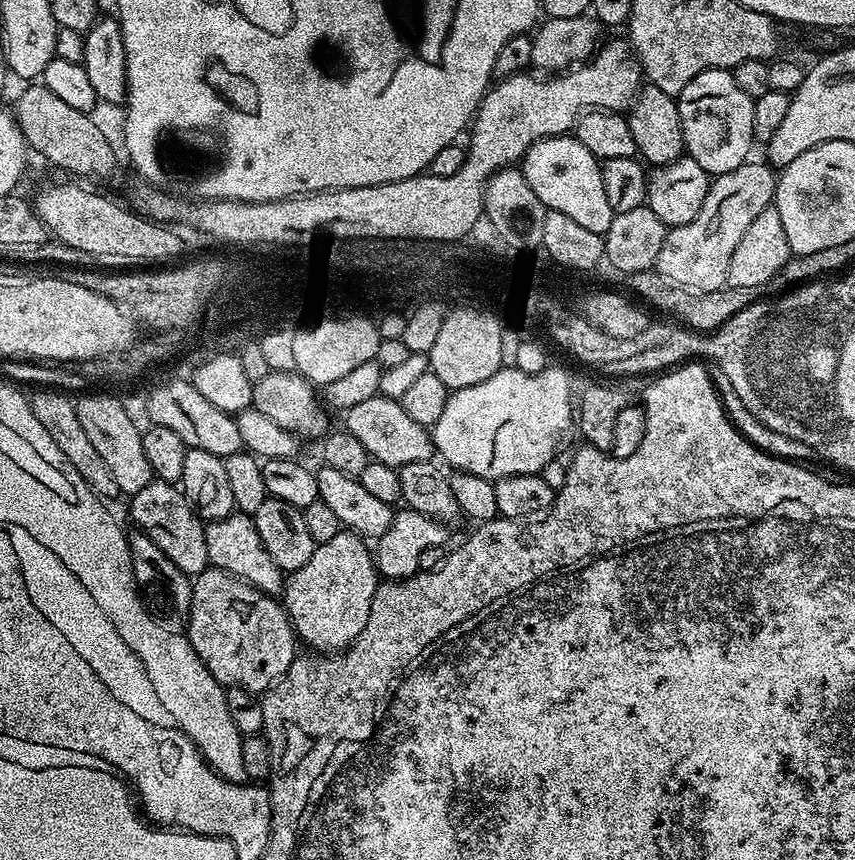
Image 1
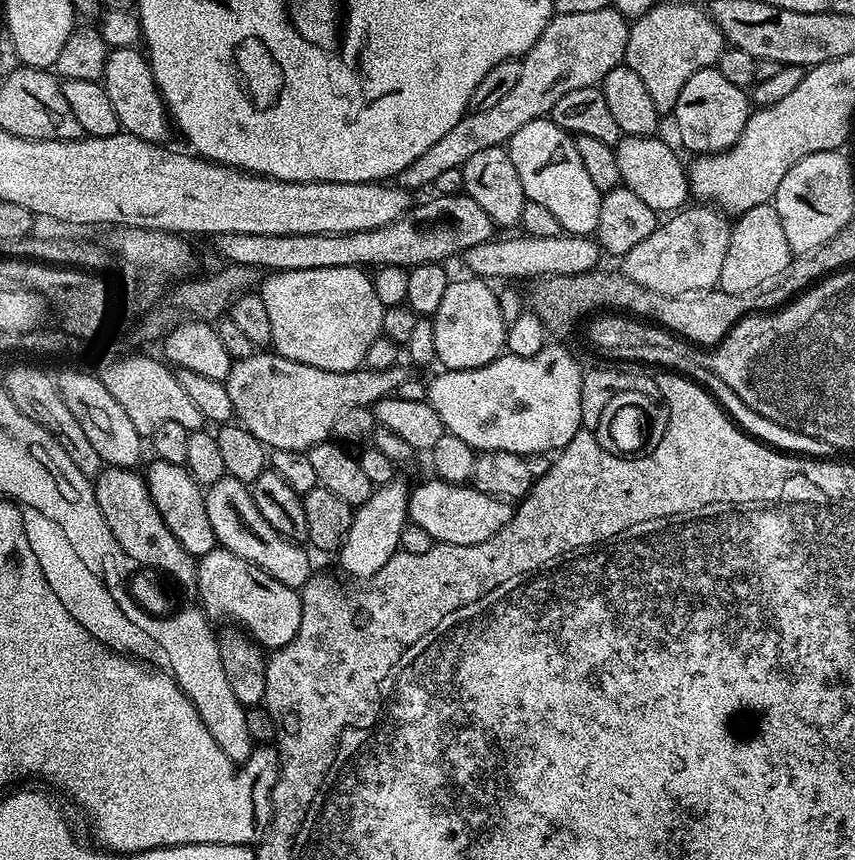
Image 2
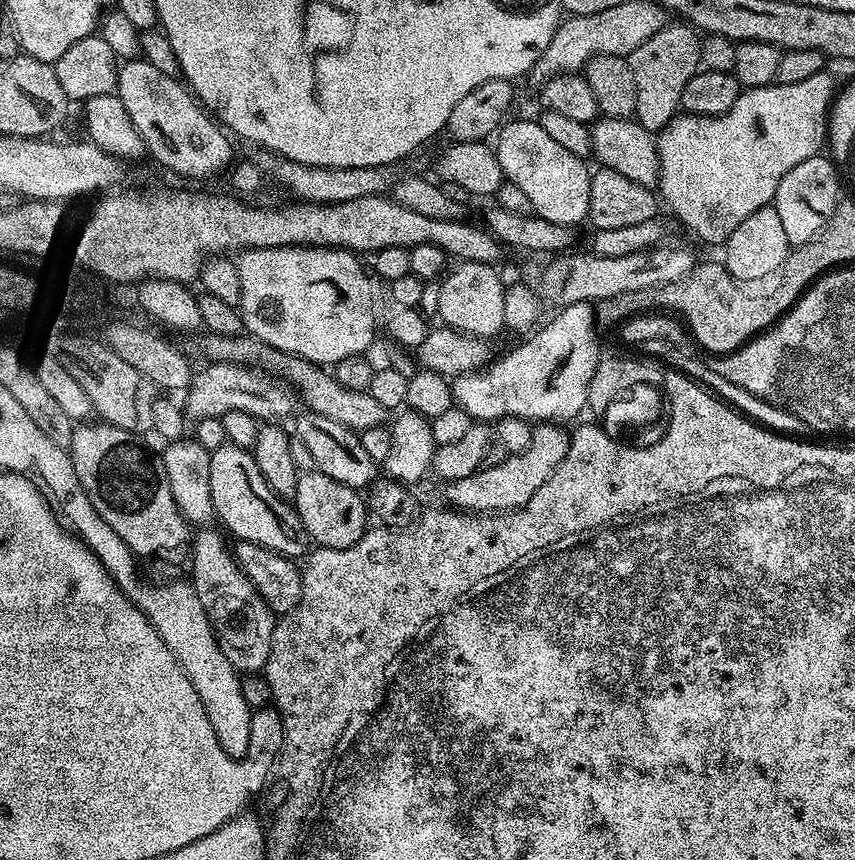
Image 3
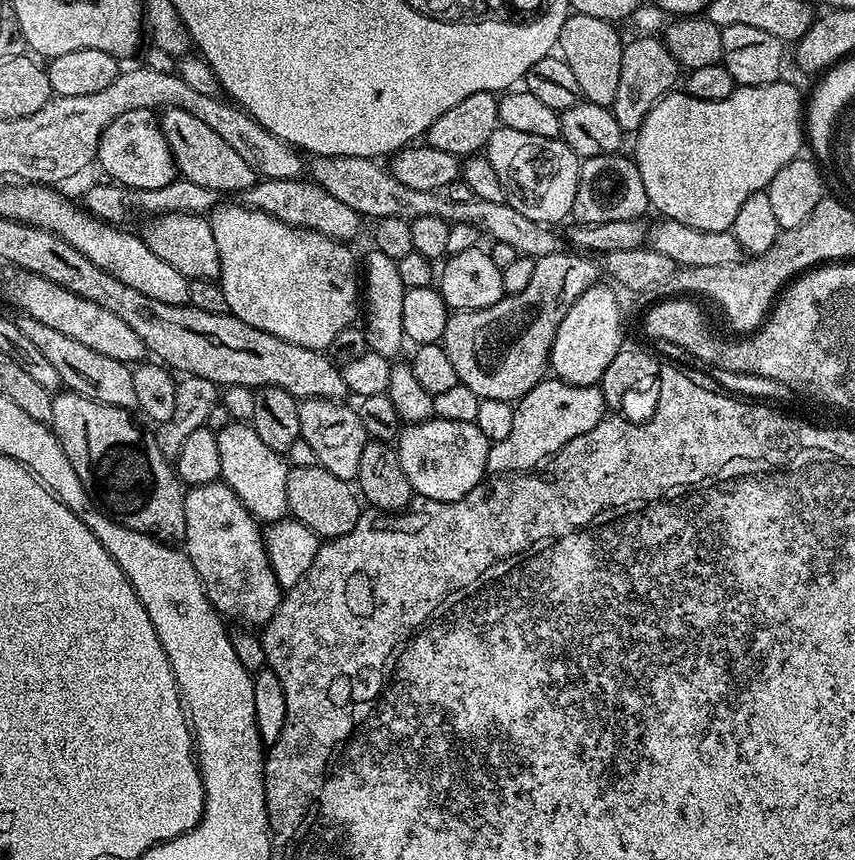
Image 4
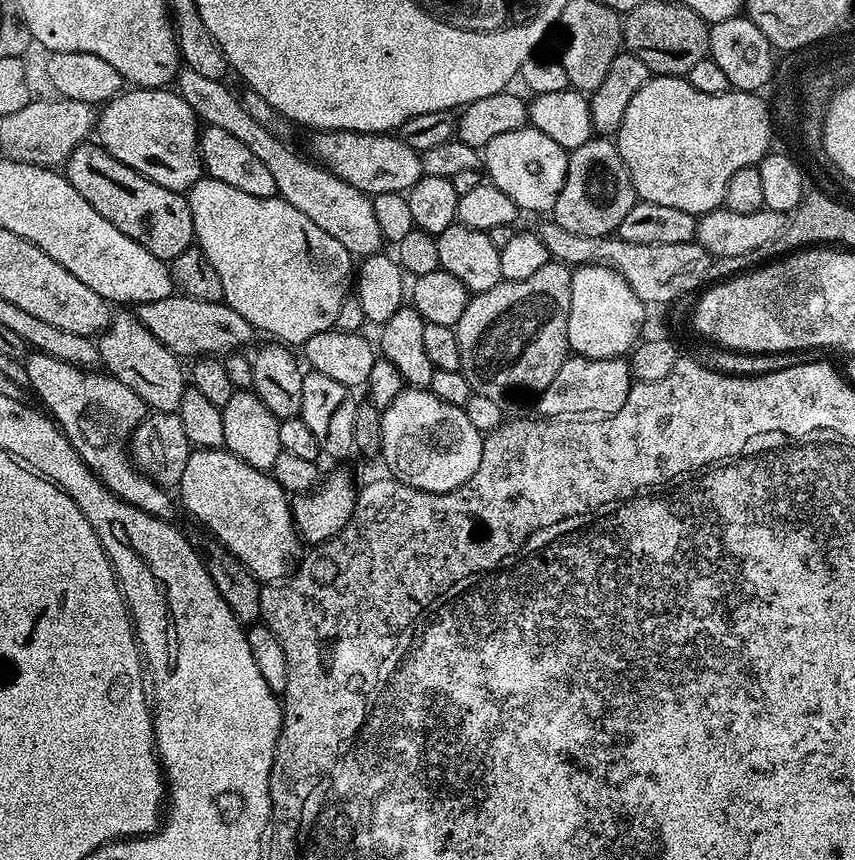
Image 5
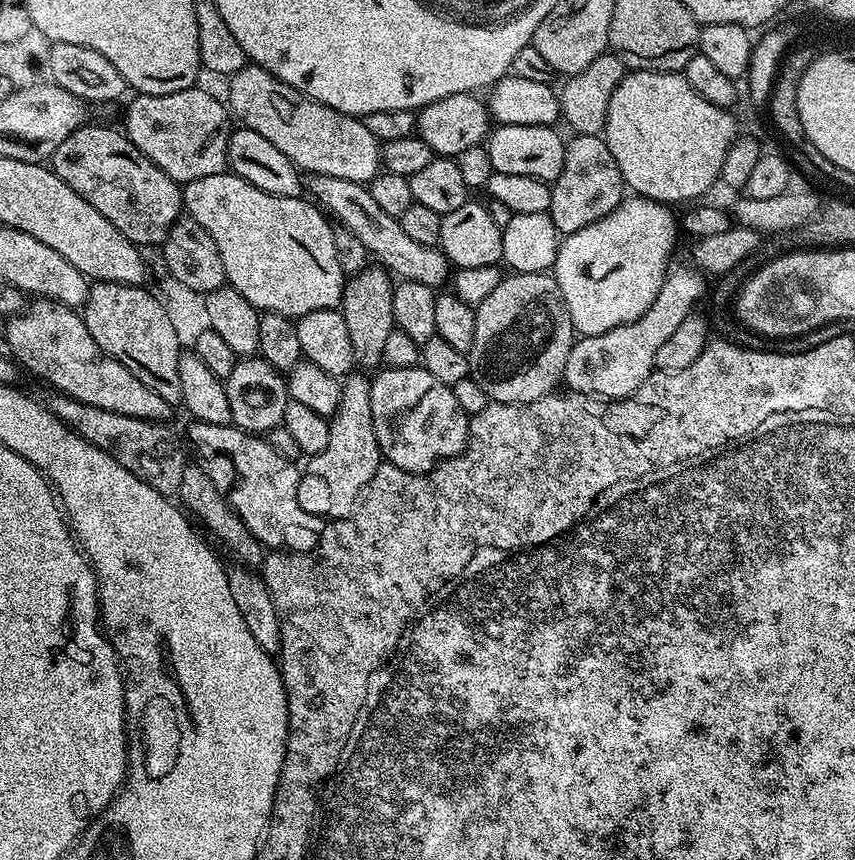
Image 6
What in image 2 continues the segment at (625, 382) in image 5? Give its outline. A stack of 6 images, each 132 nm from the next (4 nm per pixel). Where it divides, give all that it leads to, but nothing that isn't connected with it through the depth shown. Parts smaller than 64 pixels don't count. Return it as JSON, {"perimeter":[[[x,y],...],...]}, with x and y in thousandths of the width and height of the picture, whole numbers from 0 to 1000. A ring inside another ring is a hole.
{"perimeter":[[[504,556],[497,563],[483,566],[477,574],[477,602],[488,609],[508,630],[531,635],[554,635],[578,626],[592,607],[596,607],[600,587],[581,577],[574,577],[559,569],[540,563],[527,563],[513,556]]]}

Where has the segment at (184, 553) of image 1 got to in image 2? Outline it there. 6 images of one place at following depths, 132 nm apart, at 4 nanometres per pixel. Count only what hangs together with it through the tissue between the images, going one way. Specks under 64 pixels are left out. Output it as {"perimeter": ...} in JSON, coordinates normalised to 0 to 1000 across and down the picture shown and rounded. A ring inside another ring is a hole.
{"perimeter":[[[179,534],[178,541],[171,548],[171,557],[175,577],[185,598],[189,598],[189,607],[213,630],[213,635],[223,647],[230,649],[246,644],[246,640],[254,637],[250,612],[246,612],[246,601],[241,598],[239,583],[240,569],[226,553],[222,552],[214,540]]]}

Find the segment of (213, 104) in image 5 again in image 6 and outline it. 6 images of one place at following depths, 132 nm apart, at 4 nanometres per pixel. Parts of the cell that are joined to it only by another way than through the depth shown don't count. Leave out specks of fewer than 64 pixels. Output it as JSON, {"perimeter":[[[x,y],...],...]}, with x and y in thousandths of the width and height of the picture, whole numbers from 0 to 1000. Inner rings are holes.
{"perimeter":[[[384,203],[365,205],[361,210],[363,221],[370,228],[368,234],[391,253],[393,251],[396,262],[409,267],[428,286],[432,297],[446,310],[453,312],[455,317],[467,324],[494,328],[506,335],[512,335],[523,323],[525,327],[529,309],[513,287],[498,287],[491,281],[481,280],[473,271],[467,255],[444,243],[427,215],[386,207]]]}

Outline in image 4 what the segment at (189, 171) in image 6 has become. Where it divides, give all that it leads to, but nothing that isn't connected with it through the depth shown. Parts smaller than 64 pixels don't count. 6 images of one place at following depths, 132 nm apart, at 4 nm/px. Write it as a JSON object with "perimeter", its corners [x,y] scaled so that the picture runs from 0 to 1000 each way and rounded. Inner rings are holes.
{"perimeter":[[[175,126],[138,133],[138,137],[133,137],[133,142],[129,142],[117,157],[112,186],[122,194],[122,200],[126,203],[123,206],[146,219],[158,219],[161,223],[185,221],[208,205],[206,190],[187,149],[184,131]]]}

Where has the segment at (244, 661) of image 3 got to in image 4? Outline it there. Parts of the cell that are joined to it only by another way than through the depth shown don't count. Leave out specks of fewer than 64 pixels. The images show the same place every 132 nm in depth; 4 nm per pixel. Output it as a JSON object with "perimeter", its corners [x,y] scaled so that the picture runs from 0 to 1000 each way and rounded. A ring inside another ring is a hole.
{"perimeter":[[[261,560],[221,566],[215,573],[215,592],[218,593],[218,621],[213,629],[213,637],[219,642],[227,663],[232,663],[232,672],[254,712],[268,722],[277,721],[281,724],[277,727],[281,728],[313,726],[320,709],[325,709],[330,685],[327,678],[320,672],[320,663],[309,638],[305,606],[295,600],[292,593],[288,593],[278,574],[274,574],[274,570],[269,570]]]}

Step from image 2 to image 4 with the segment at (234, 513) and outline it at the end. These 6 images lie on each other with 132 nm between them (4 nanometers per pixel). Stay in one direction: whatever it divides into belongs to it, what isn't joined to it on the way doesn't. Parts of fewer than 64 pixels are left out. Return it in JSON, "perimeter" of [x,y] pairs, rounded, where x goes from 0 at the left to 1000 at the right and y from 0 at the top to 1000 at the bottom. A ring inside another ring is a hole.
{"perimeter":[[[268,491],[253,502],[257,529],[257,558],[292,593],[292,598],[305,607],[331,605],[338,599],[335,584],[335,556],[338,538],[329,527],[316,523],[290,491]]]}

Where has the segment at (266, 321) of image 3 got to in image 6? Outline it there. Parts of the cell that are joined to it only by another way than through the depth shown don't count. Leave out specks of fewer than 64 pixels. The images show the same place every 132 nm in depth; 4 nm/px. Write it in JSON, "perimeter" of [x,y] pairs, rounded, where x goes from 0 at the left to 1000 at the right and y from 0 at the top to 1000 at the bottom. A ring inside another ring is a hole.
{"perimeter":[[[263,198],[255,202],[246,202],[241,207],[225,209],[221,214],[214,215],[213,242],[219,250],[227,252],[232,263],[240,265],[241,272],[246,272],[246,277],[250,277],[250,286],[255,286],[255,295],[260,295],[263,327],[270,335],[278,337],[278,342],[283,342],[283,347],[288,347],[288,351],[296,353],[305,364],[319,363],[320,365],[350,370],[363,365],[367,360],[396,359],[398,348],[402,345],[405,322],[395,305],[395,291],[391,286],[391,272],[388,271],[389,262],[384,260],[385,252],[368,236],[359,237],[356,230],[351,228],[335,230],[333,228],[311,226],[311,221],[302,221],[302,216],[292,216],[292,212],[278,207],[269,198]]]}

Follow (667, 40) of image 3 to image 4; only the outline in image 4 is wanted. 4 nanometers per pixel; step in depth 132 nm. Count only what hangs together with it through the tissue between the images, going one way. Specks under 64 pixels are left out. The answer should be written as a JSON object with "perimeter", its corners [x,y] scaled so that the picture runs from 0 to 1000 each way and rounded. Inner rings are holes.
{"perimeter":[[[749,40],[744,44],[745,47],[739,48],[736,45],[727,58],[727,83],[723,90],[723,106],[715,123],[718,137],[731,156],[749,152],[756,133],[760,133],[765,122],[792,101],[793,90],[798,84],[775,45],[763,40]]]}

